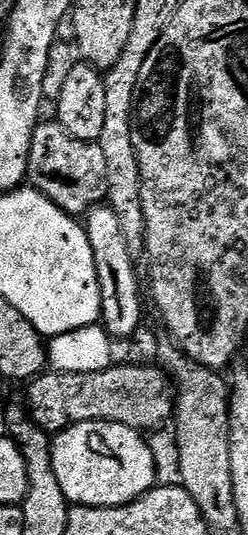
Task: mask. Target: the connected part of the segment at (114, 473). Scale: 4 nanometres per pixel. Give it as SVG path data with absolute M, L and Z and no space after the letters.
M80 422L69 426L52 439L55 480L63 488L63 496L73 506L126 506L143 497L158 485L157 462L153 450L145 443L146 435L118 422Z

